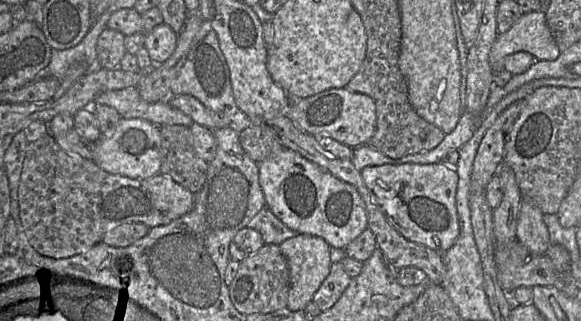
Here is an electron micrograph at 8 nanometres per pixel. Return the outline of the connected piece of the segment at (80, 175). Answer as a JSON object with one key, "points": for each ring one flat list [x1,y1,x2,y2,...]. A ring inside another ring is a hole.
{"points":[[49,132,28,144,18,187,22,231,38,253,52,258,68,258,85,252,102,243,105,233,122,223,138,222,149,228,166,225,188,213,193,208,194,201,195,194,171,177,158,173,146,179,133,179,109,173,93,160,64,151]]}

